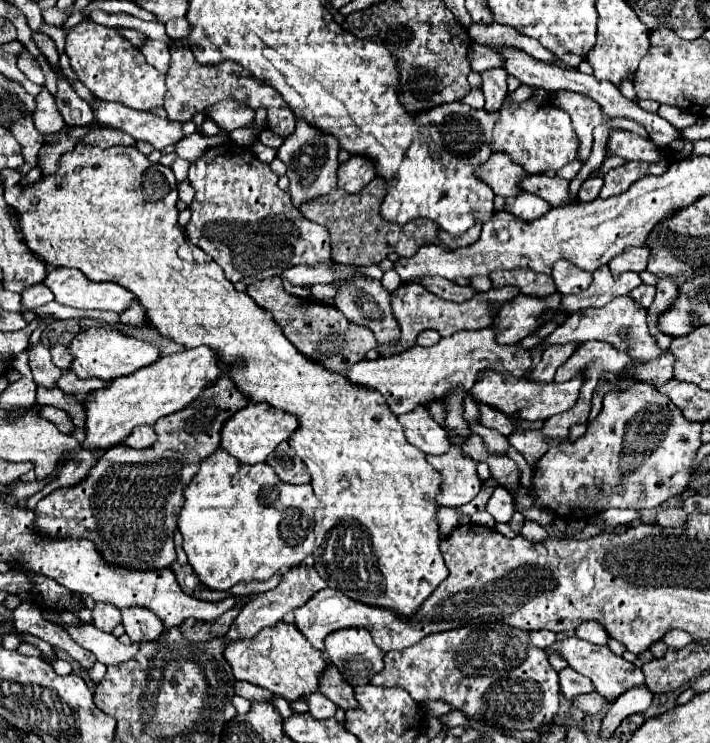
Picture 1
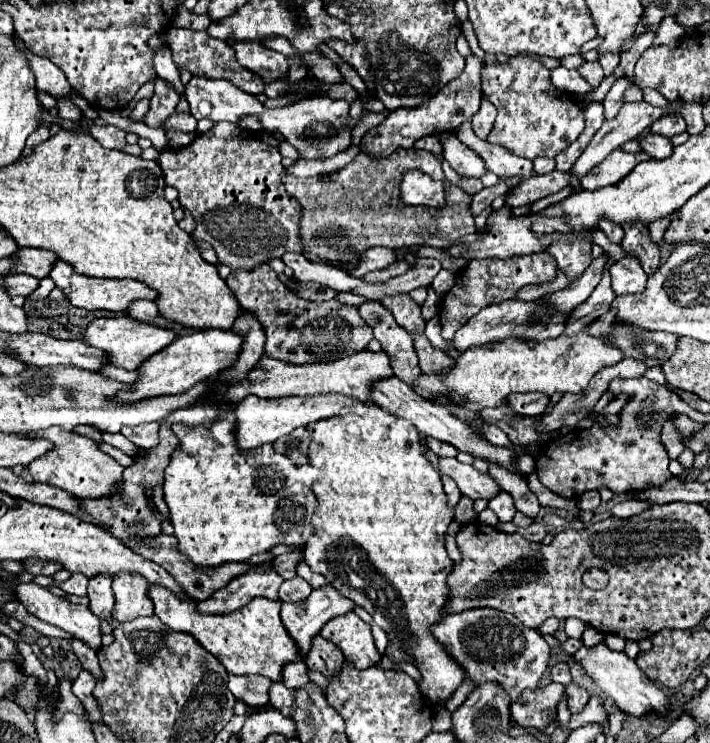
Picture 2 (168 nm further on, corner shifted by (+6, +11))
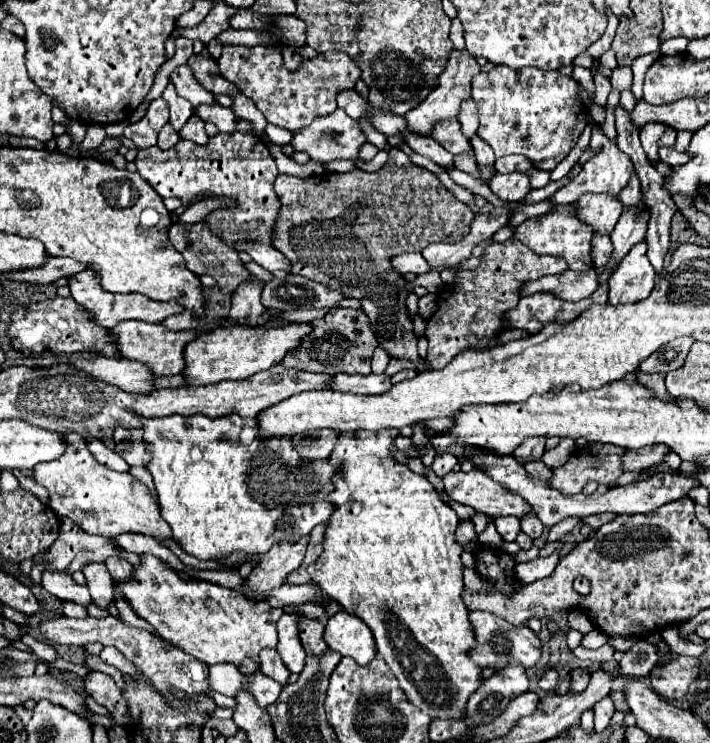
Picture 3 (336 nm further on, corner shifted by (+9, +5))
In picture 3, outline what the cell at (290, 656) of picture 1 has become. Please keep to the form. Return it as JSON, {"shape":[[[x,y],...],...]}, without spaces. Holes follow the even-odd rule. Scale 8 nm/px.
{"shape":[[[152,554],[142,558],[142,566],[134,568],[132,578],[120,586],[120,592],[130,602],[132,610],[150,622],[162,638],[206,666],[230,662],[240,668],[244,658],[258,662],[262,648],[278,646],[276,622],[284,614],[282,608],[272,608],[264,600],[252,602],[236,590],[212,582],[182,580],[168,564]]]}

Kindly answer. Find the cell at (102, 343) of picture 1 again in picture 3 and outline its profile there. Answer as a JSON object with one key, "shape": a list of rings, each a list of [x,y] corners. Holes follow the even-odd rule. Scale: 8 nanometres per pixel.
{"shape":[[[120,322],[118,326],[114,326],[114,330],[110,330],[110,334],[114,334],[114,342],[118,342],[118,354],[122,358],[142,362],[144,366],[150,368],[154,376],[180,374],[184,368],[184,358],[182,358],[184,346],[196,338],[194,330],[172,332],[172,330],[166,330],[162,324],[154,326],[148,322]]]}

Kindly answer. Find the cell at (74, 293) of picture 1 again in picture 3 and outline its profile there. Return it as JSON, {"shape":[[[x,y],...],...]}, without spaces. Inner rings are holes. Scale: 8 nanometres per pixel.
{"shape":[[[82,270],[78,274],[72,274],[68,278],[68,288],[72,290],[72,298],[94,316],[94,322],[98,322],[100,326],[104,326],[106,330],[114,328],[118,322],[122,320],[144,320],[144,322],[152,322],[152,324],[160,324],[164,318],[172,316],[172,314],[180,314],[182,306],[178,306],[176,302],[156,302],[146,298],[144,294],[112,294],[106,292],[98,278],[94,276],[92,270]]]}

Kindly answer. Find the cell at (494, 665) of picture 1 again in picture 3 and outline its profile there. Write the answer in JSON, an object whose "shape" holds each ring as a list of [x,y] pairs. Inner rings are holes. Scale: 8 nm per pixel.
{"shape":[[[470,612],[470,624],[474,630],[476,646],[470,650],[470,658],[480,664],[480,668],[492,668],[502,672],[510,662],[518,662],[524,668],[534,668],[542,658],[542,642],[528,626],[510,626],[504,618],[492,612]]]}

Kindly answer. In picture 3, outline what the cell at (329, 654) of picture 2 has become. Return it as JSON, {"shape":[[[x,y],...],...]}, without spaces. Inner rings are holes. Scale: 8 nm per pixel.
{"shape":[[[302,618],[300,620],[300,640],[302,646],[306,650],[308,656],[322,656],[326,654],[328,646],[322,638],[324,632],[324,624],[318,620],[310,620],[310,618]]]}

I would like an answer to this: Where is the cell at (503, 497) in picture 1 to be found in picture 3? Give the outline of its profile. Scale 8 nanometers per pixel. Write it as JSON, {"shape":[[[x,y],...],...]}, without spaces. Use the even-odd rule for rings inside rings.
{"shape":[[[512,516],[496,518],[494,524],[496,524],[496,530],[502,534],[502,538],[508,540],[508,542],[512,542],[516,538],[516,534],[520,532],[520,520],[512,518]]]}

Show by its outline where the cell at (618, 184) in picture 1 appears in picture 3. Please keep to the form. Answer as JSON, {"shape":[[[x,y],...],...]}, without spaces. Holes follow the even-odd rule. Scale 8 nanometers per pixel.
{"shape":[[[594,126],[594,130],[592,130],[592,142],[590,142],[590,144],[592,144],[592,146],[598,146],[598,148],[602,148],[602,150],[600,150],[596,156],[592,156],[592,158],[582,166],[582,172],[580,172],[576,178],[572,178],[564,188],[560,188],[560,190],[550,198],[554,204],[558,204],[558,206],[570,204],[570,202],[574,202],[576,198],[580,198],[584,192],[606,192],[606,194],[618,196],[620,190],[622,190],[622,188],[628,184],[628,180],[632,178],[634,166],[632,166],[630,158],[626,158],[626,154],[622,154],[622,152],[618,150],[616,142],[608,140],[608,138],[600,132],[598,126]]]}

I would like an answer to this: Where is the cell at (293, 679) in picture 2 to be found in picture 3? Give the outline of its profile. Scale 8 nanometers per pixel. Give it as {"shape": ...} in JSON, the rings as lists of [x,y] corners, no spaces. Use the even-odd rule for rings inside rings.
{"shape":[[[262,650],[262,654],[260,654],[260,672],[270,676],[272,680],[280,682],[282,686],[286,686],[288,678],[290,678],[290,670],[282,664],[276,650]]]}

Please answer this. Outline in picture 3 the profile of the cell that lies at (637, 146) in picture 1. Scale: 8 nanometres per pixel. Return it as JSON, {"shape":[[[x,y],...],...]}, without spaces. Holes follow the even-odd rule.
{"shape":[[[662,148],[662,150],[658,150],[658,156],[660,156],[660,160],[662,160],[664,164],[668,164],[668,166],[686,164],[686,162],[690,160],[690,156],[688,156],[688,154],[678,152],[678,150],[674,150],[674,148]]]}

